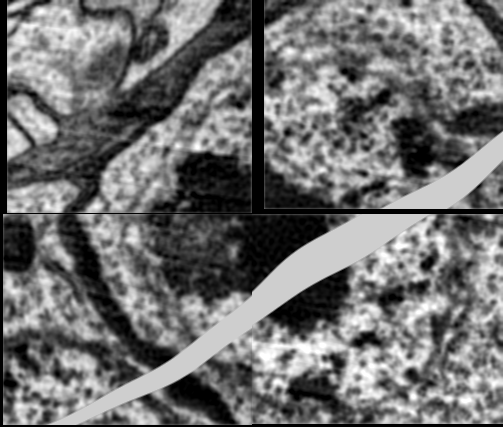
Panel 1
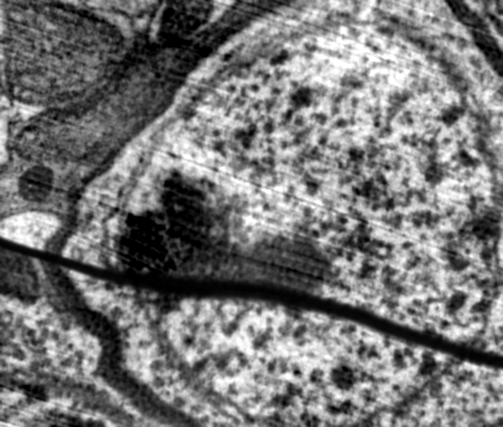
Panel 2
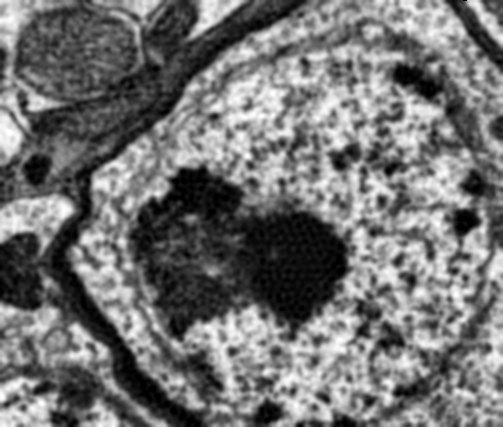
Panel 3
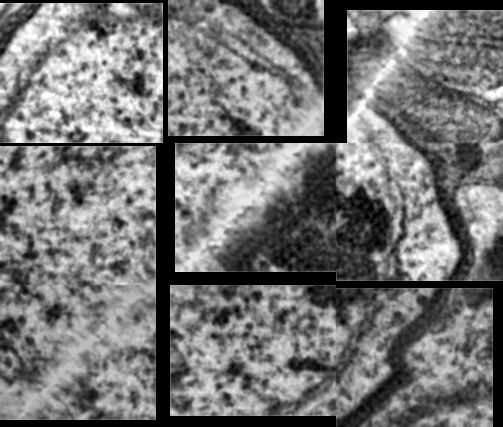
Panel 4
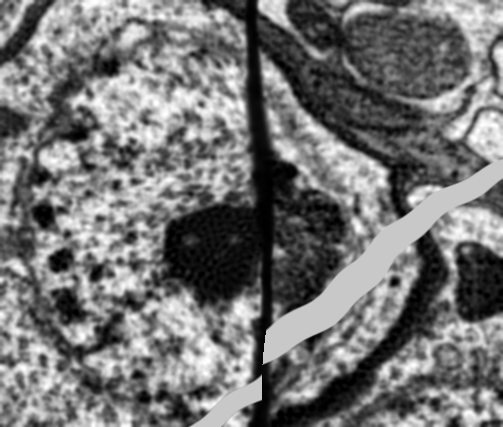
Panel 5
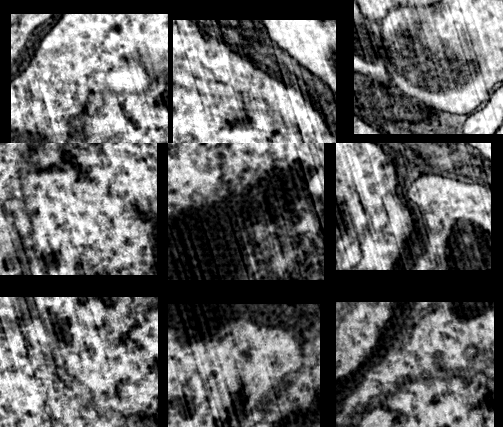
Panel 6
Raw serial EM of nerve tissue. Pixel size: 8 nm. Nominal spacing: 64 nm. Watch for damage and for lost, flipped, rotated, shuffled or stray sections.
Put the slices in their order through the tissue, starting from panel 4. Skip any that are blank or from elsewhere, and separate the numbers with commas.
4, 2, 3, 5, 6, 1

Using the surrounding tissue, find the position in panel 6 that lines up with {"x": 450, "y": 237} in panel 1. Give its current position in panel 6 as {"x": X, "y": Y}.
{"x": 49, "y": 216}

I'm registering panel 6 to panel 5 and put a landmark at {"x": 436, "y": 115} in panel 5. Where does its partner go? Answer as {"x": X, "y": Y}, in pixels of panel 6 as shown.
{"x": 465, "y": 110}

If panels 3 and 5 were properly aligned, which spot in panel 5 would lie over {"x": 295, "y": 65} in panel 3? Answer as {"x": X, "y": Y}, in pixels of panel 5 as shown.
{"x": 211, "y": 52}

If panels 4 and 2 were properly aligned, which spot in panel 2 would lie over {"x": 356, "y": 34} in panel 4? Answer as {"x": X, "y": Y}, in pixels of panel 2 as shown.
{"x": 149, "y": 26}

